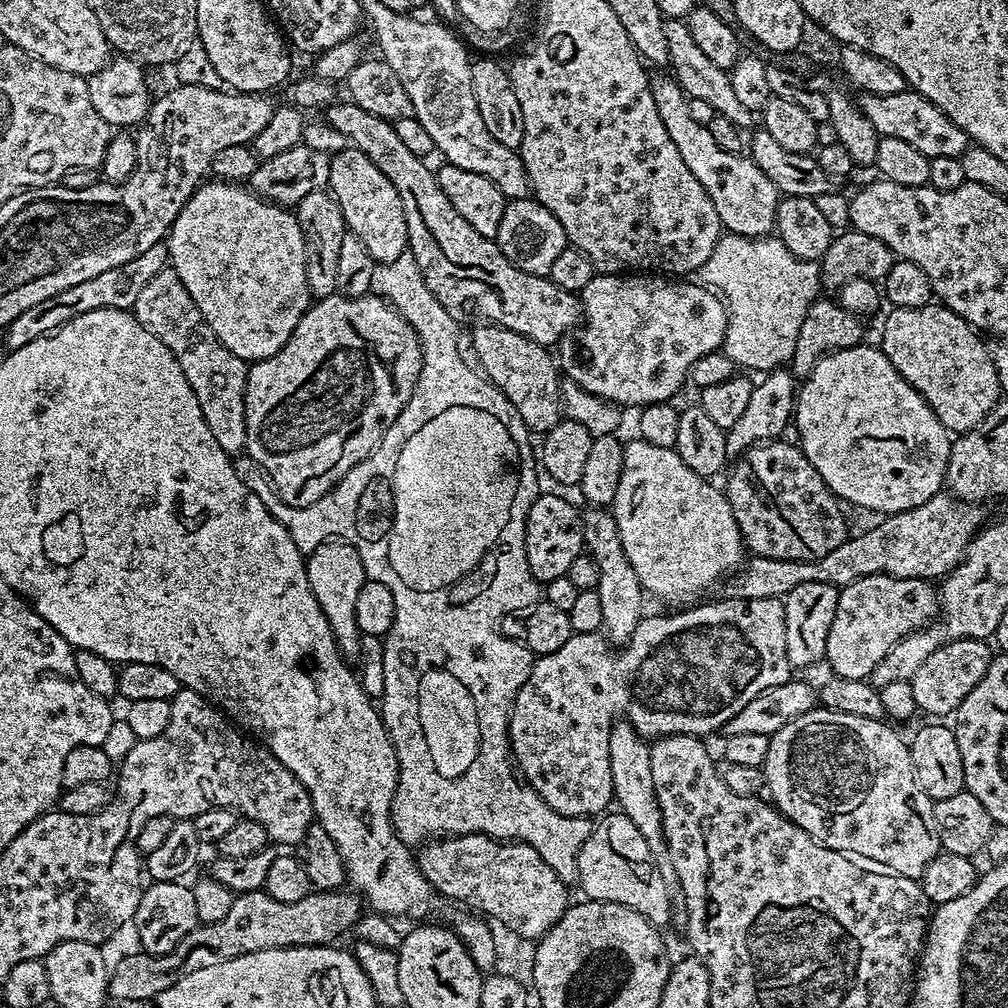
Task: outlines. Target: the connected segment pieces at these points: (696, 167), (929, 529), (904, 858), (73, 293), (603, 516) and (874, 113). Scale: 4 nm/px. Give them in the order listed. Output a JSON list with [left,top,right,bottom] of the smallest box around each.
[[650,75,782,236],[727,494,986,600],[762,706,942,881],[3,243,169,349],[583,506,646,646],[858,90,970,158]]

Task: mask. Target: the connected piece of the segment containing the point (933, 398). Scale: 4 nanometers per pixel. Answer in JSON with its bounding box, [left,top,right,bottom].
[878,302,1002,433]

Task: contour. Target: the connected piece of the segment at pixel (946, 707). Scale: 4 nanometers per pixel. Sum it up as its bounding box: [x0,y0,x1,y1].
[911,640,994,718]

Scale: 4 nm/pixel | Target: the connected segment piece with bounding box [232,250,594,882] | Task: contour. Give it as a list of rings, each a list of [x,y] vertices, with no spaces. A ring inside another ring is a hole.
[[[405,250],[402,254],[398,254],[398,258],[394,258],[394,262],[377,264],[373,276],[370,277],[370,286],[372,287],[371,295],[383,296],[400,313],[400,317],[415,330],[420,339],[420,349],[422,350],[422,368],[418,374],[418,382],[414,386],[414,394],[410,394],[410,400],[406,402],[406,406],[400,411],[398,418],[394,418],[394,422],[386,430],[386,434],[378,442],[375,450],[362,462],[355,464],[326,495],[318,498],[318,502],[301,508],[292,508],[289,504],[283,504],[272,491],[272,481],[264,475],[264,471],[247,454],[237,455],[233,459],[232,465],[238,478],[242,478],[242,486],[246,486],[246,490],[250,490],[250,494],[254,494],[254,498],[260,499],[262,506],[266,506],[266,510],[270,510],[270,514],[275,520],[282,522],[282,526],[286,526],[290,538],[294,538],[294,546],[298,546],[300,552],[305,554],[312,552],[318,545],[323,544],[326,538],[344,540],[347,544],[354,545],[358,550],[358,554],[362,558],[365,577],[374,582],[382,582],[382,586],[387,586],[390,589],[390,594],[394,594],[396,621],[382,640],[384,657],[380,660],[380,676],[384,679],[384,697],[378,700],[378,707],[398,758],[398,786],[394,790],[394,798],[392,799],[392,828],[402,843],[416,846],[425,838],[465,836],[471,832],[480,832],[483,836],[492,836],[496,840],[528,844],[534,850],[538,850],[538,854],[542,854],[546,866],[550,866],[550,870],[554,870],[554,874],[558,874],[558,878],[562,878],[566,882],[575,881],[578,870],[578,854],[582,850],[586,838],[590,838],[594,827],[593,821],[587,816],[558,814],[531,786],[523,783],[512,758],[512,745],[508,743],[508,716],[512,713],[512,703],[518,690],[522,690],[522,686],[530,674],[534,657],[532,651],[525,648],[519,639],[507,640],[506,637],[499,636],[496,633],[496,627],[499,626],[503,616],[508,616],[511,612],[518,611],[517,613],[519,613],[521,610],[527,610],[541,599],[541,581],[536,580],[532,571],[528,569],[528,565],[522,562],[522,574],[516,574],[516,582],[506,582],[506,592],[428,592],[428,590],[434,590],[434,586],[440,586],[442,580],[446,582],[446,574],[448,574],[446,568],[450,568],[450,566],[460,568],[460,550],[462,550],[464,562],[474,560],[474,556],[482,554],[482,550],[495,547],[499,541],[496,539],[505,535],[512,512],[514,512],[514,516],[516,514],[518,516],[530,514],[530,506],[542,492],[542,487],[540,488],[542,476],[538,471],[538,456],[534,451],[534,444],[532,448],[531,442],[528,441],[530,429],[524,425],[522,414],[518,414],[518,410],[514,410],[514,406],[506,398],[506,394],[499,392],[488,381],[487,376],[477,371],[471,363],[468,365],[464,361],[464,356],[460,353],[459,346],[456,345],[456,320],[448,313],[451,311],[441,304],[440,299],[433,294],[430,286],[426,286],[411,252]]]

